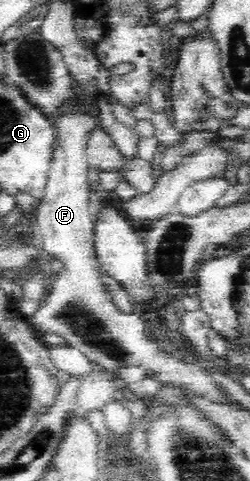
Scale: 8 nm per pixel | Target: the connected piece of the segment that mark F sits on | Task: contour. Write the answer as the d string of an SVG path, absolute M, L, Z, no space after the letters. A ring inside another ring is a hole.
M79 110L78 112L72 113L58 113L64 114L64 116L59 116L56 121L53 121L54 126L57 130L57 137L55 139L55 148L53 152L53 159L50 163L50 169L48 173L48 180L46 183L46 190L44 196L40 199L41 203L39 205L37 214L37 221L34 224L35 226L35 237L42 243L42 249L44 249L45 253L50 257L54 257L55 259L59 259L62 261L64 267L63 269L55 276L55 278L50 279L48 283L48 290L45 299L41 302L41 306L35 306L30 309L30 316L28 317L29 323L34 326L37 330L44 331L46 334L59 335L65 339L66 344L70 347L75 347L78 351L81 351L92 363L95 365L99 365L101 369L105 370L117 370L122 367L127 366L136 366L136 367L144 367L146 371L148 371L149 377L156 377L159 379L160 383L170 383L175 387L186 387L188 389L188 393L190 395L202 395L202 397L206 397L207 399L221 399L221 392L219 392L219 388L213 384L213 380L211 380L210 374L206 372L203 368L199 368L197 365L187 365L187 363L181 363L181 361L176 361L170 357L170 354L165 352L163 349L156 347L151 341L149 341L147 335L145 335L145 327L143 327L143 319L141 319L137 310L132 313L125 313L119 310L117 302L113 300L113 297L106 291L106 286L102 281L102 270L100 267L99 260L96 256L96 251L93 245L93 219L91 219L91 215L89 214L89 193L90 193L90 183L88 178L89 173L89 162L85 159L85 145L87 145L87 139L89 139L89 133L91 133L91 129L95 127L95 120L91 118L91 115L85 114L85 110Z

